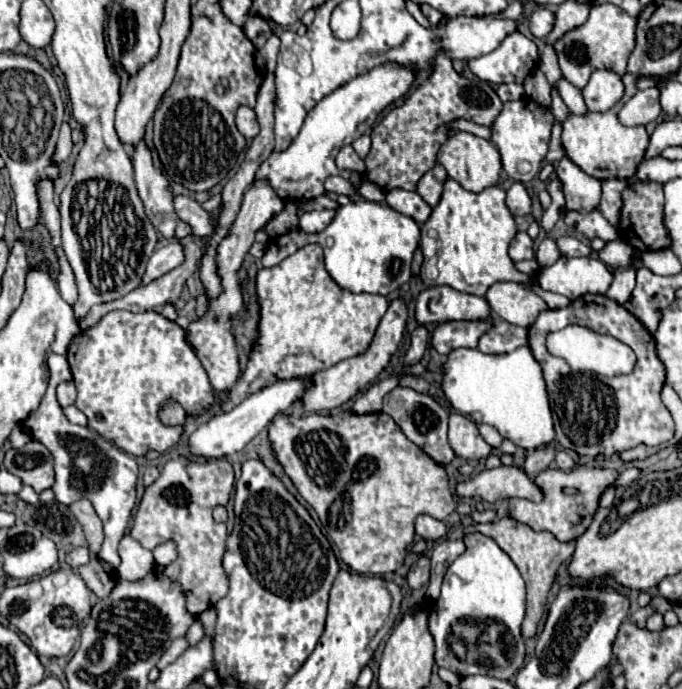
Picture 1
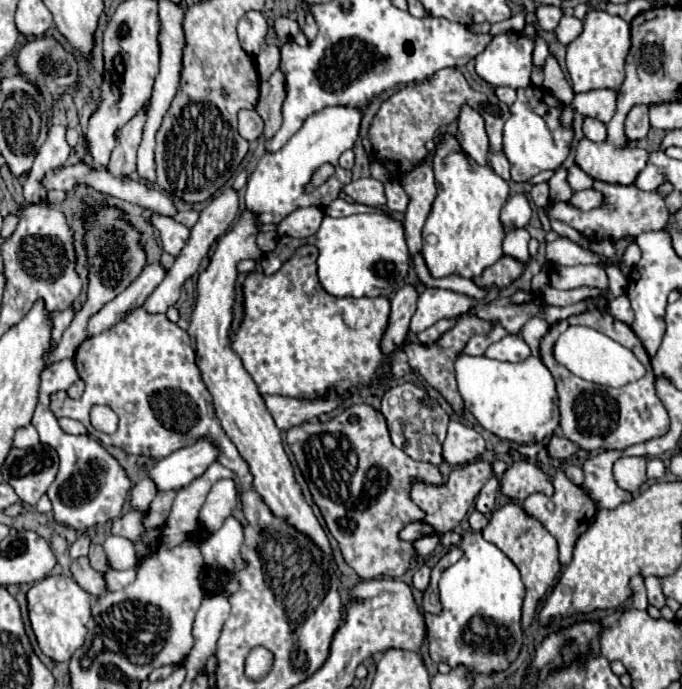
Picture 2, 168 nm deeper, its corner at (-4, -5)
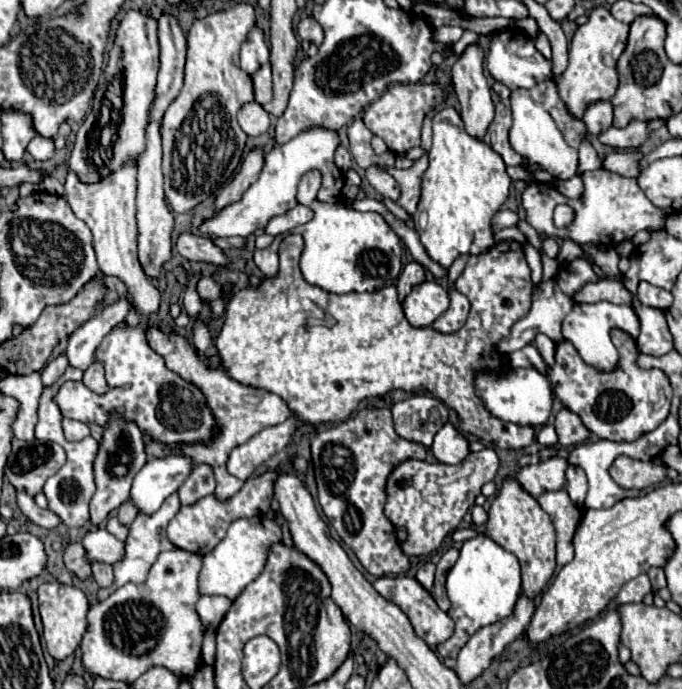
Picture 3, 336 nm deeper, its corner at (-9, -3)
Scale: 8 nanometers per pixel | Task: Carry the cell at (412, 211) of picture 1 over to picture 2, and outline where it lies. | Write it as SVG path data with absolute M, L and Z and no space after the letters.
M386 181L384 183L384 195L388 199L386 207L390 211L396 211L396 213L404 213L406 207L408 207L408 195L404 193L404 189L400 187L400 183L396 181Z

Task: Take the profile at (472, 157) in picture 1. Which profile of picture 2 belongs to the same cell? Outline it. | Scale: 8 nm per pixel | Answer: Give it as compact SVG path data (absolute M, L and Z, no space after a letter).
M468 105L460 109L456 137L466 155L470 155L480 165L488 165L488 137L484 129L484 119Z

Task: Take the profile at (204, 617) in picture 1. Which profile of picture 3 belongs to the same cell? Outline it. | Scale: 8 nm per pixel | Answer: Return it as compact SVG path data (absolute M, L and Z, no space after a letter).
M203 595L197 601L197 613L205 631L215 631L231 607L231 599L217 595Z

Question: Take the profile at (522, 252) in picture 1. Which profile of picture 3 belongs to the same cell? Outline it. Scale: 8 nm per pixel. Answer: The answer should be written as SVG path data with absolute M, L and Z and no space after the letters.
M509 227L509 229L497 231L497 233L495 233L495 241L517 241L517 243L521 243L521 245L527 243L525 235L523 235L517 227Z

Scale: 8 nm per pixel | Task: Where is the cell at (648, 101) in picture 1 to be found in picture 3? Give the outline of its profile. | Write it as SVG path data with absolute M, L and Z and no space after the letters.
M631 121L623 129L609 127L599 135L599 141L615 149L637 149L647 139L647 135L649 135L647 121Z

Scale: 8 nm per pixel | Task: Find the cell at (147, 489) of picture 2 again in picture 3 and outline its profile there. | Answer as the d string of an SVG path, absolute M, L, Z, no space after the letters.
M125 501L125 503L119 507L117 517L119 517L119 521L121 521L121 523L131 525L131 523L133 523L133 519L137 517L137 513L139 513L139 509L137 509L131 501Z

